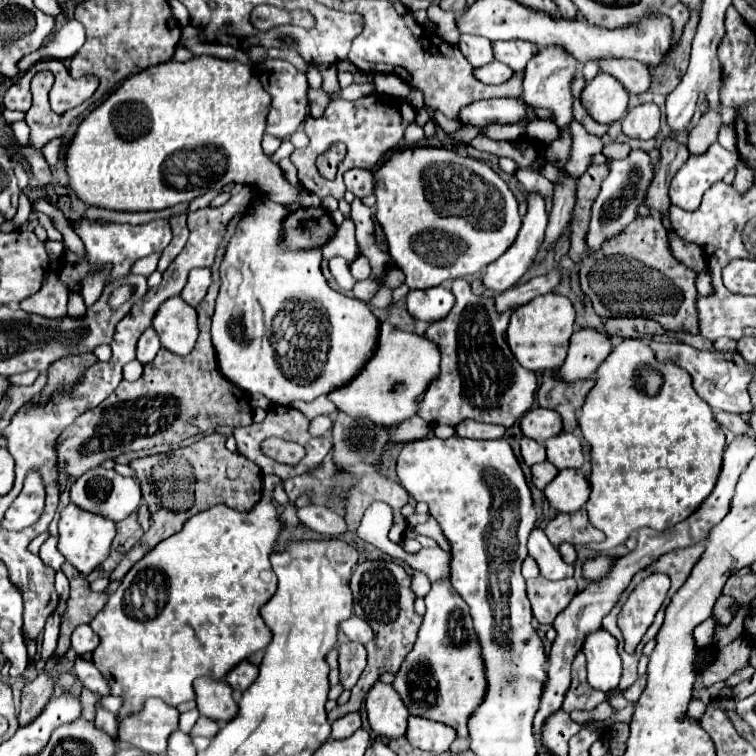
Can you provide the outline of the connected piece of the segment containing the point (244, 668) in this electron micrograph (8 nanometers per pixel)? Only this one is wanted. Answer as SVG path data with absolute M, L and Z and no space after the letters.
M240 662L234 670L232 670L232 674L228 674L226 676L226 682L234 688L234 690L238 690L238 692L244 692L254 680L256 680L256 676L258 676L258 666L254 666L254 664L250 664L250 662Z

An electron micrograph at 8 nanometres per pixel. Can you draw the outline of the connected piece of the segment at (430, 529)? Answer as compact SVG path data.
M430 516L428 518L428 522L426 524L420 524L420 526L416 526L414 528L418 534L424 534L424 536L430 536L430 538L434 538L436 542L438 542L438 546L440 548L444 548L444 550L450 550L450 546L448 546L448 540L444 538L444 534L442 534L442 530L440 530L440 526L438 526L438 522Z

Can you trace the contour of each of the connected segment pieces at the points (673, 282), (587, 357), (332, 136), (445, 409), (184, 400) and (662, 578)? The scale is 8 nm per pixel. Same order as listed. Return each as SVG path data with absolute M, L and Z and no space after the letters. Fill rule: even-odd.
M590 166L576 186L576 220L572 222L570 250L572 262L580 264L580 286L588 294L592 308L598 316L646 316L656 320L664 330L700 334L698 310L696 310L696 272L678 262L668 246L668 230L658 216L636 214L634 222L600 246L600 250L590 250L586 244L586 232L590 226L590 210L596 194L600 192L600 182L606 178L606 166Z
M580 328L570 338L568 358L562 364L560 376L564 380L590 378L596 372L596 368L604 362L604 358L610 354L610 350L610 340L604 334L598 334L592 328Z
M370 94L354 102L346 100L332 100L326 108L326 112L320 118L306 118L304 132L310 138L310 144L304 150L294 150L290 160L298 170L298 178L302 186L320 198L334 196L338 200L344 198L344 182L342 174L350 168L366 168L370 170L376 166L384 156L400 146L404 146L404 130L408 124L412 124L416 118L416 110L408 100L382 96L382 94ZM334 142L344 142L348 146L348 156L338 166L338 176L334 180L326 180L316 170L316 158L324 154Z
M464 278L452 282L452 292L456 296L452 312L430 324L426 330L426 338L440 346L442 372L430 384L428 396L422 400L418 414L428 424L456 426L458 422L472 418L510 428L532 408L538 376L532 370L524 370L506 344L504 334L510 312L498 314L494 310L494 300L472 294L470 284Z
M210 284L208 294L204 300L196 306L198 310L198 326L200 326L200 336L194 346L194 350L188 356L174 356L172 352L160 348L156 358L144 366L144 374L136 382L126 382L122 380L114 394L110 394L100 406L110 406L110 408L92 408L86 414L82 414L74 424L70 424L64 434L60 434L60 442L56 444L56 456L58 456L58 474L66 474L72 478L80 478L86 470L100 466L108 458L116 458L124 452L130 450L148 450L150 442L152 446L160 444L178 444L190 436L196 436L200 432L214 430L216 426L248 426L252 424L252 408L250 408L250 396L248 392L242 392L238 386L228 382L216 362L216 350L212 346L210 338L210 318L214 314L214 302L218 296L218 284Z
M650 574L646 576L628 596L624 606L618 614L618 628L622 630L628 654L634 654L638 642L642 640L644 632L652 624L656 612L660 610L662 602L666 600L670 588L668 574Z

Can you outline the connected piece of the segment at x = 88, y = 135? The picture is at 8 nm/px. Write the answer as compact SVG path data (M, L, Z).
M198 56L188 62L168 60L126 78L116 92L80 122L64 158L68 184L86 206L122 212L170 208L208 190L220 190L230 182L256 186L272 202L290 204L290 210L298 210L300 188L286 182L280 166L260 146L268 110L270 96L254 78L250 66L220 62L212 56Z

